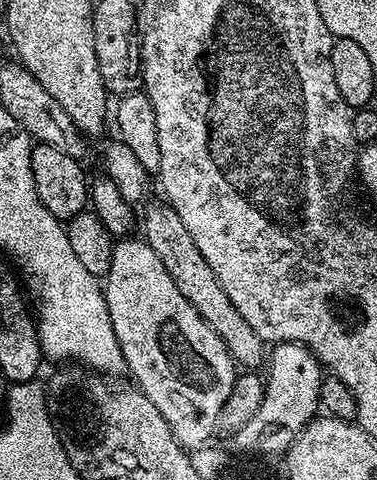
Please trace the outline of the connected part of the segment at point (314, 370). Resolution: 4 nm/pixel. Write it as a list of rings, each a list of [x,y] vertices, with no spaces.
[[[280,343],[271,351],[274,352],[268,355],[270,372],[264,375],[260,409],[256,409],[256,413],[238,430],[238,443],[243,443],[245,450],[258,449],[263,445],[273,445],[279,449],[285,443],[291,443],[320,411],[324,368],[317,357],[301,343]]]

